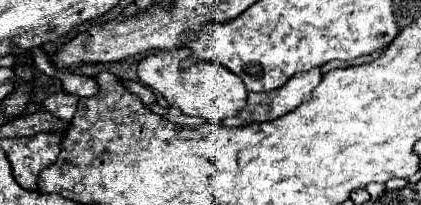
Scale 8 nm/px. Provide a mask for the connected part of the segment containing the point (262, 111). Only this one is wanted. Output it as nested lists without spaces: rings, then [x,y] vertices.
[[[315,68],[305,74],[295,74],[287,84],[271,92],[249,92],[247,104],[239,110],[239,118],[245,122],[267,122],[275,120],[299,104],[311,100],[313,88],[321,82],[321,70]]]

